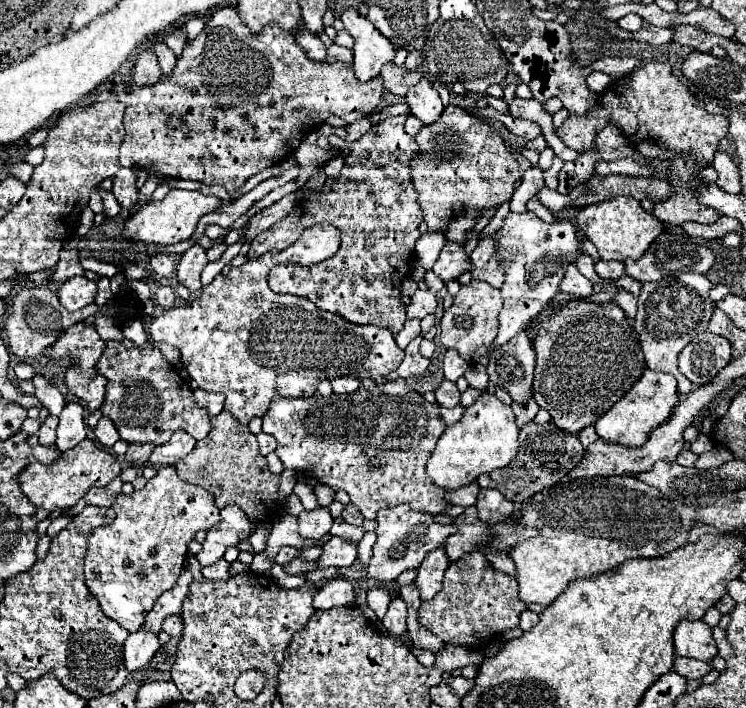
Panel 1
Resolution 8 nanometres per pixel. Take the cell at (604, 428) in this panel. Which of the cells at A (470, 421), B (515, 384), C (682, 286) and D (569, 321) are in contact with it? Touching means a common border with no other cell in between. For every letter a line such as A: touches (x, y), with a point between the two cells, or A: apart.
A: apart
B: apart
C: touches (671, 374)
D: touches (620, 396)

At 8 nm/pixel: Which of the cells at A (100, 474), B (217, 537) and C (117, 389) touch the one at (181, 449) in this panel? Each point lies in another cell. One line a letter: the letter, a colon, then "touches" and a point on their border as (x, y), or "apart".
A: apart
B: apart
C: touches (177, 431)

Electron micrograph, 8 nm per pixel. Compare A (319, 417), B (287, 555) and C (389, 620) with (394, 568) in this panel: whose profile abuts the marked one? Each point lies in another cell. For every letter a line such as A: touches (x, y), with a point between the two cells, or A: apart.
A: touches (405, 504)
B: apart
C: apart

